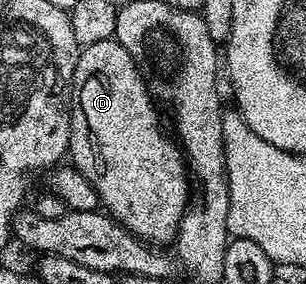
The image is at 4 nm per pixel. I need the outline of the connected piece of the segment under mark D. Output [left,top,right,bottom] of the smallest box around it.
[69,39,192,247]

